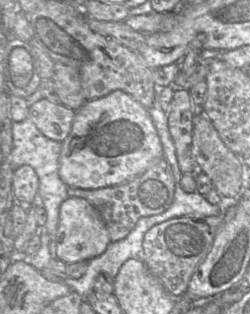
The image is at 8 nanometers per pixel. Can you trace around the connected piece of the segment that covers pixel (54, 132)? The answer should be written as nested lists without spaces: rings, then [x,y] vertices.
[[[42,98],[29,107],[27,118],[49,139],[62,142],[69,135],[75,110]]]

